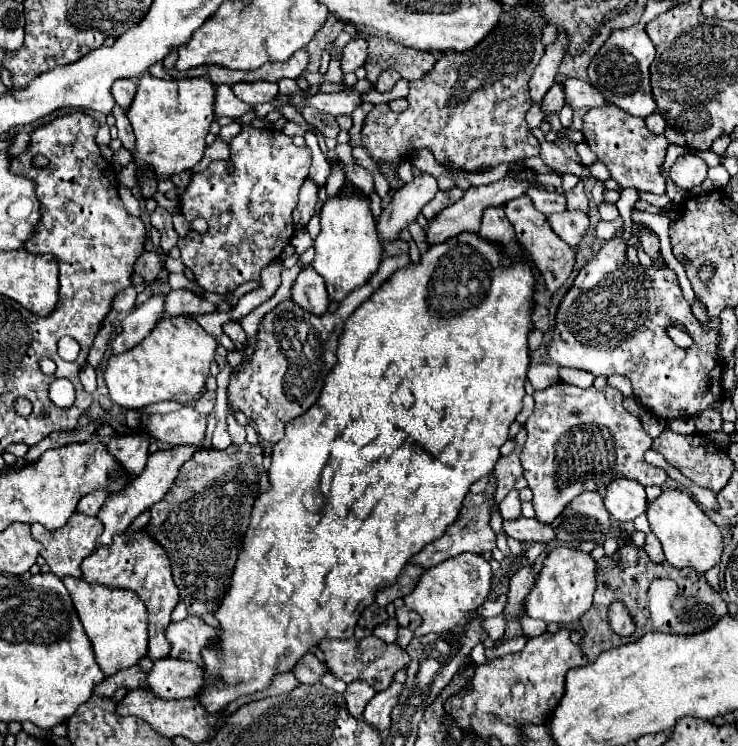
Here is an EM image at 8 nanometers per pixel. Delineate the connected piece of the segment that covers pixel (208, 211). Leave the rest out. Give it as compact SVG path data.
M242 124L242 132L230 142L230 162L234 166L232 172L228 170L228 162L224 160L210 162L206 170L194 172L190 184L180 196L180 212L184 214L186 222L192 222L196 218L204 218L208 222L208 230L204 234L190 230L184 238L178 240L178 248L182 254L180 258L184 266L194 272L198 286L202 286L206 292L216 294L230 294L244 282L260 280L262 268L280 258L284 248L290 244L294 236L292 212L298 204L298 190L304 178L308 178L312 154L308 146L294 146L292 138L284 132L266 128L258 130Z

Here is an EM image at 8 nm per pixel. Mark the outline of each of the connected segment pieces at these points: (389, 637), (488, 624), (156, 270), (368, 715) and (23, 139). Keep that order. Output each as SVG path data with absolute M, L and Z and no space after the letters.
M388 618L386 622L382 622L374 628L374 636L378 636L380 640L384 640L388 644L396 642L396 634L398 634L398 624L394 618Z
M494 616L494 618L488 618L484 622L484 630L488 634L490 640L498 640L504 636L504 628L506 628L506 620L504 616Z
M144 250L134 264L134 272L140 274L146 282L154 282L162 272L162 258L158 256L158 252Z
M392 682L390 688L378 692L364 708L364 720L368 724L372 724L376 730L386 730L390 728L390 714L392 708L398 702L398 696L402 692L402 684L400 682Z
M20 132L20 134L14 136L14 142L12 142L12 146L8 148L8 152L10 152L12 156L18 156L18 154L22 154L22 152L28 148L28 144L30 144L30 134L28 134L28 132Z

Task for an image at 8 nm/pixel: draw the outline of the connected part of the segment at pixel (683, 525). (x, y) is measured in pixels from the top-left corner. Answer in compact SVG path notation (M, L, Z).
M664 490L656 500L648 502L646 516L650 522L652 532L660 540L666 560L674 568L684 568L692 566L698 572L708 572L712 566L720 562L722 556L722 536L718 526L700 510L700 506L692 500L690 494L682 490Z

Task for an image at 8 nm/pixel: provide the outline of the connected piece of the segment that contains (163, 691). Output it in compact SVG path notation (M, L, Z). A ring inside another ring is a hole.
M162 658L154 662L154 668L148 672L148 688L162 698L196 698L206 688L204 670L198 664Z

